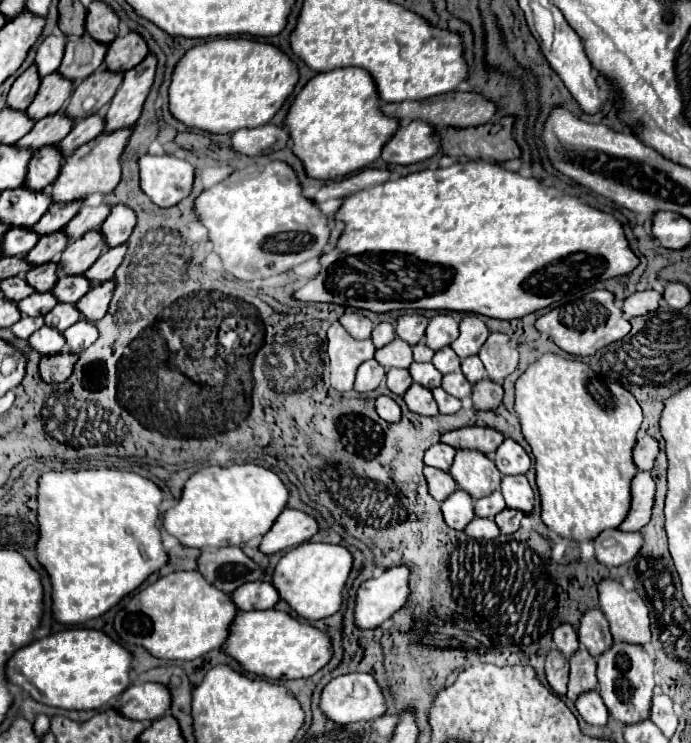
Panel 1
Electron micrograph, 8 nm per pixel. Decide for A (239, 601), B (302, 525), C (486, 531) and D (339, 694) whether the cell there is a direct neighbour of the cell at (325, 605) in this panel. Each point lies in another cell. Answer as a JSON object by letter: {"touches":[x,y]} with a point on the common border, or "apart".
{"A":{"touches":[275,589]},"B":{"touches":[296,545]},"C":"apart","D":"apart"}

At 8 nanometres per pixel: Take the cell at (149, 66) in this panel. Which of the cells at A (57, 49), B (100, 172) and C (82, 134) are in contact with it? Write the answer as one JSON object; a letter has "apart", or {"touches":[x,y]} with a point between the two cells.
{"A":"apart","B":{"touches":[117,130]},"C":{"touches":[103,121]}}

